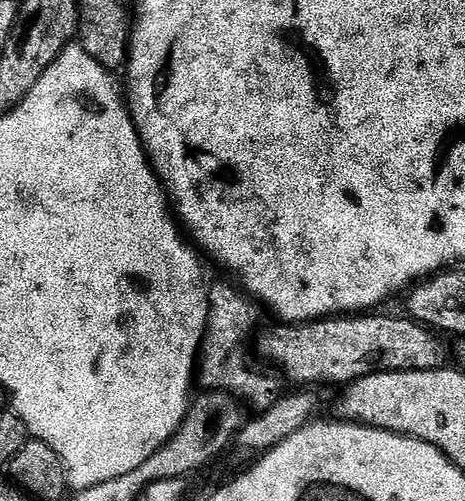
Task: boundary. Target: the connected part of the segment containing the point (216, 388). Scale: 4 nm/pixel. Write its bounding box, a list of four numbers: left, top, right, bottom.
[197,280,284,414]

